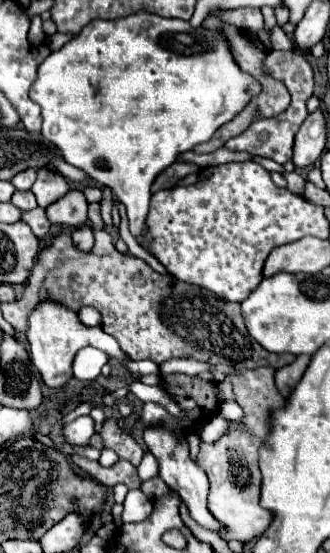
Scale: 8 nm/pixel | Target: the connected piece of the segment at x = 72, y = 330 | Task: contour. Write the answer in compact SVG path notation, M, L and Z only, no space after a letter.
M41 301L31 313L29 313L29 329L27 329L27 341L29 341L29 355L33 365L39 369L43 381L47 387L63 387L73 375L71 375L71 365L73 365L73 357L81 347L105 347L105 351L116 358L123 361L123 365L129 369L130 373L155 373L161 376L159 365L152 360L125 361L123 351L119 349L119 345L115 343L115 339L111 335L107 335L103 329L99 327L85 327L79 319L77 313L73 313L71 309L67 309L65 305L59 305L57 301Z

